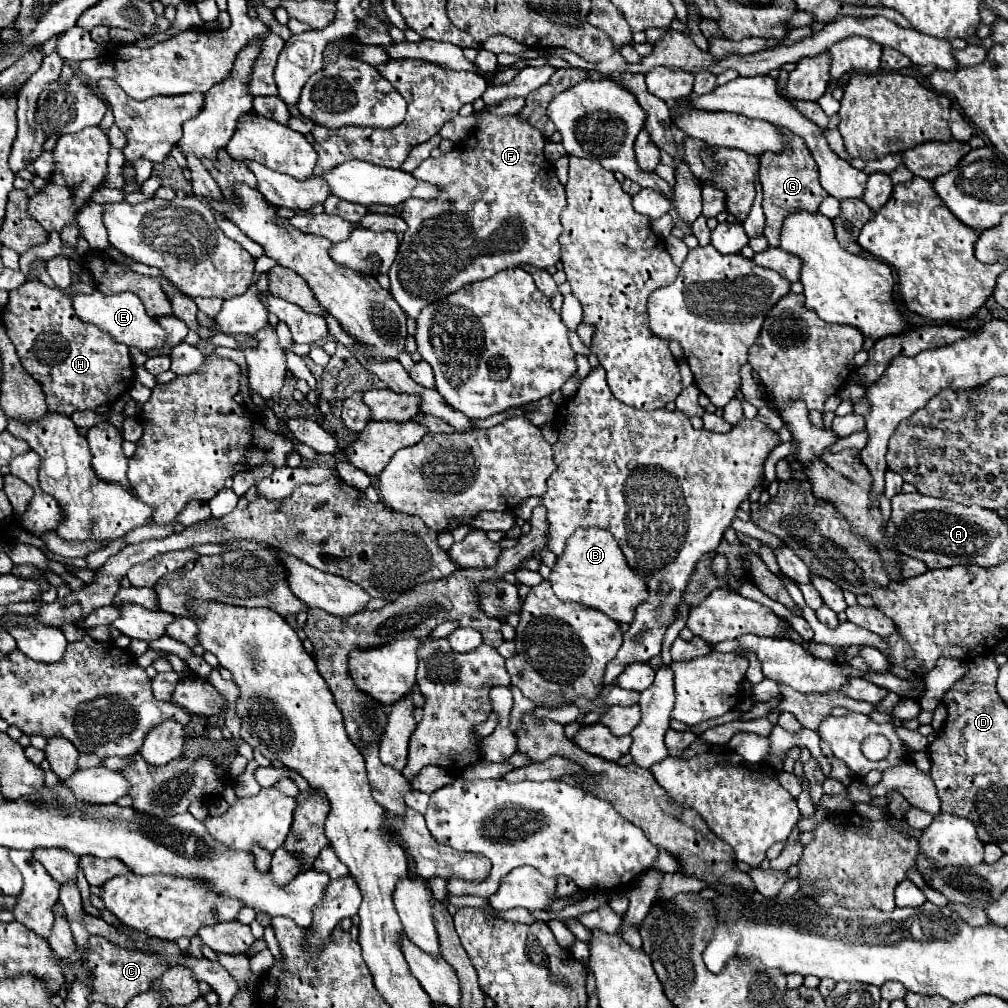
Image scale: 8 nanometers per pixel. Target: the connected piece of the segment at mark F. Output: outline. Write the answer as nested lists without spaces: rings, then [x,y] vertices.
[[[508,98],[506,102],[498,104],[494,110],[484,110],[484,116],[480,118],[478,126],[480,126],[480,136],[472,136],[464,142],[464,148],[462,146],[456,146],[452,152],[448,154],[442,154],[440,158],[426,158],[416,170],[412,170],[412,176],[418,178],[418,180],[424,180],[424,182],[430,182],[438,188],[438,196],[436,198],[430,198],[430,200],[420,200],[420,198],[408,198],[404,202],[404,210],[402,210],[402,220],[408,224],[408,230],[404,232],[404,238],[400,242],[400,248],[398,248],[398,256],[388,272],[390,276],[390,294],[394,296],[394,300],[398,302],[398,306],[406,312],[408,318],[416,320],[422,312],[424,306],[432,304],[434,300],[440,300],[452,292],[458,292],[460,288],[468,286],[468,284],[474,284],[478,280],[486,280],[490,276],[494,276],[496,272],[500,270],[506,270],[506,268],[514,268],[514,266],[522,266],[522,264],[530,264],[534,268],[548,268],[548,266],[554,266],[556,262],[560,262],[560,256],[562,256],[562,248],[560,248],[560,242],[558,242],[558,236],[562,234],[562,224],[560,224],[560,214],[562,210],[566,208],[566,192],[564,188],[560,186],[558,182],[558,176],[554,172],[554,166],[548,164],[548,160],[544,158],[544,144],[546,144],[546,138],[540,134],[540,130],[536,130],[534,126],[530,124],[524,124],[520,122],[514,114],[518,114],[524,106],[524,98]]]

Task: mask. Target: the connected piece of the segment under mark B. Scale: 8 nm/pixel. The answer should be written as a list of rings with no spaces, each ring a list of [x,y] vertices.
[[[598,528],[576,530],[570,536],[562,558],[558,558],[550,574],[550,584],[560,600],[584,604],[608,614],[616,622],[626,624],[634,620],[634,606],[646,600],[646,586],[642,578],[638,578],[638,574],[634,574],[634,570],[630,570],[626,564],[626,558],[622,556],[614,536]]]

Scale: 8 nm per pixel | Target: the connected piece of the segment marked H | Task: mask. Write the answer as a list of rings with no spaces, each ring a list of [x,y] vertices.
[[[40,280],[26,282],[10,292],[2,322],[24,370],[42,384],[50,412],[70,416],[76,410],[94,410],[96,406],[112,404],[130,388],[134,364],[128,346],[114,342],[110,334],[102,334],[96,326],[82,322],[74,314],[70,294],[48,288]]]

